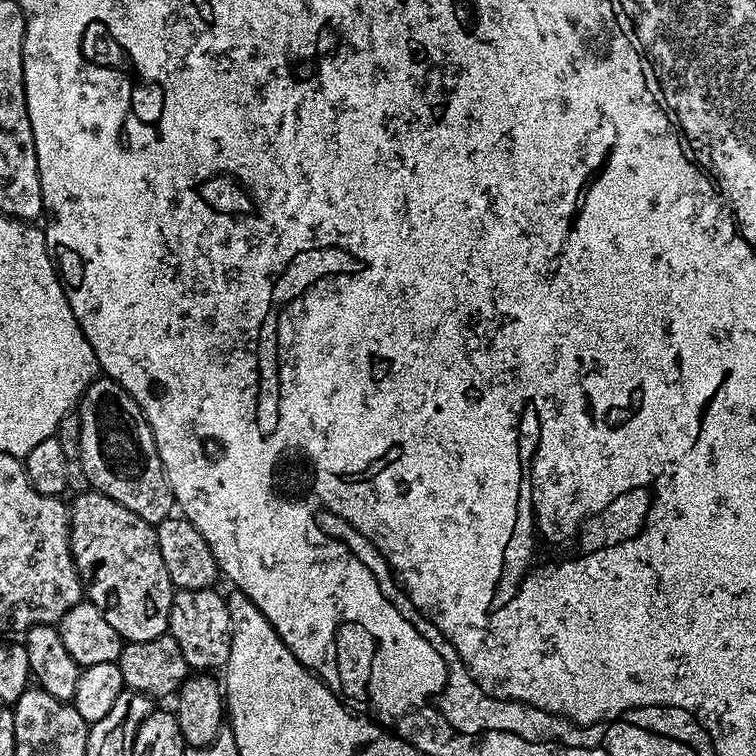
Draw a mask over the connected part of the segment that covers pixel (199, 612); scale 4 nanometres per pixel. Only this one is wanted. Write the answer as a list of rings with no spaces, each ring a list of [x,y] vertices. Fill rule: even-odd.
[[[212,588],[177,591],[172,598],[172,609],[168,619],[168,632],[182,650],[182,655],[192,670],[223,669],[230,658],[231,630],[228,629],[230,614],[228,601]]]

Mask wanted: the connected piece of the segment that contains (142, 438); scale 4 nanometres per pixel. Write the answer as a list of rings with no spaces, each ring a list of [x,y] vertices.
[[[97,378],[81,396],[80,466],[86,470],[89,485],[126,506],[130,514],[138,514],[147,524],[160,524],[173,515],[174,501],[170,482],[164,473],[162,458],[156,449],[156,439],[150,430],[144,411],[130,398],[118,382]]]

